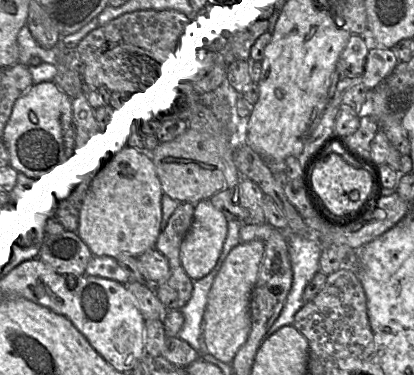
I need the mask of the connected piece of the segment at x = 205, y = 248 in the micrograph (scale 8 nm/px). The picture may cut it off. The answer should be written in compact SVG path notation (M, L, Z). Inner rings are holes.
M209 200L194 204L192 224L180 245L180 261L194 281L207 275L216 265L227 236L226 217Z

